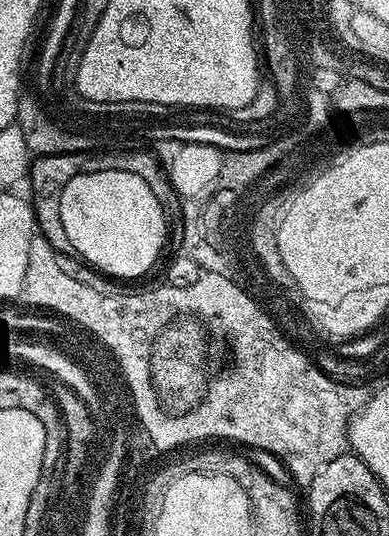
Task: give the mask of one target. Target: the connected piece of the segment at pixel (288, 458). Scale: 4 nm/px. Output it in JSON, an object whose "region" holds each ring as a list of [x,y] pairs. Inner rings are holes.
{"region":[[[37,234],[29,242],[29,267],[25,270],[25,282],[23,285],[28,291],[28,296],[38,302],[38,304],[47,304],[55,307],[62,313],[73,315],[76,320],[87,324],[88,329],[94,329],[101,338],[101,342],[107,340],[115,352],[119,352],[119,357],[123,359],[123,368],[127,368],[127,376],[131,376],[131,388],[135,388],[135,396],[139,396],[139,412],[143,412],[143,420],[147,420],[147,428],[151,428],[151,436],[159,440],[159,444],[178,444],[179,440],[187,440],[194,436],[207,436],[216,433],[221,442],[227,440],[236,440],[239,444],[248,444],[251,448],[260,448],[263,452],[272,452],[285,467],[291,471],[291,476],[302,486],[310,486],[313,478],[333,458],[344,455],[349,448],[349,425],[352,416],[367,403],[369,392],[355,382],[340,382],[332,378],[318,363],[307,364],[307,360],[299,353],[292,351],[284,340],[280,339],[275,328],[271,327],[264,316],[260,315],[259,309],[255,304],[251,304],[246,296],[243,296],[239,289],[232,287],[227,280],[219,279],[218,276],[209,276],[204,271],[193,282],[193,286],[181,286],[173,288],[162,286],[163,288],[151,288],[148,292],[131,292],[128,296],[110,296],[107,292],[98,292],[91,284],[86,284],[83,280],[78,280],[71,272],[63,269],[64,261],[61,256],[55,252],[49,242],[43,236]],[[203,320],[211,324],[211,332],[203,332]]]}

